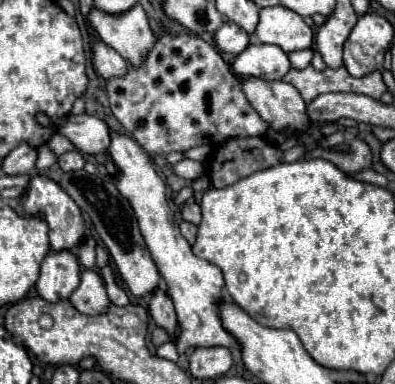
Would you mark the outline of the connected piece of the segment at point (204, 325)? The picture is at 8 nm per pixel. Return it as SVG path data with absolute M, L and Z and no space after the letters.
M111 131L111 145L107 153L117 167L117 189L131 203L145 245L151 251L151 257L159 269L159 275L167 283L169 297L175 305L177 321L181 325L181 335L175 343L179 355L193 347L213 347L213 343L221 343L221 347L229 349L239 349L237 343L233 343L233 335L225 335L221 319L217 319L217 307L213 307L213 299L223 299L223 273L219 267L197 257L191 251L191 245L179 233L175 215L167 205L165 183L157 175L147 153L131 137L117 131Z

